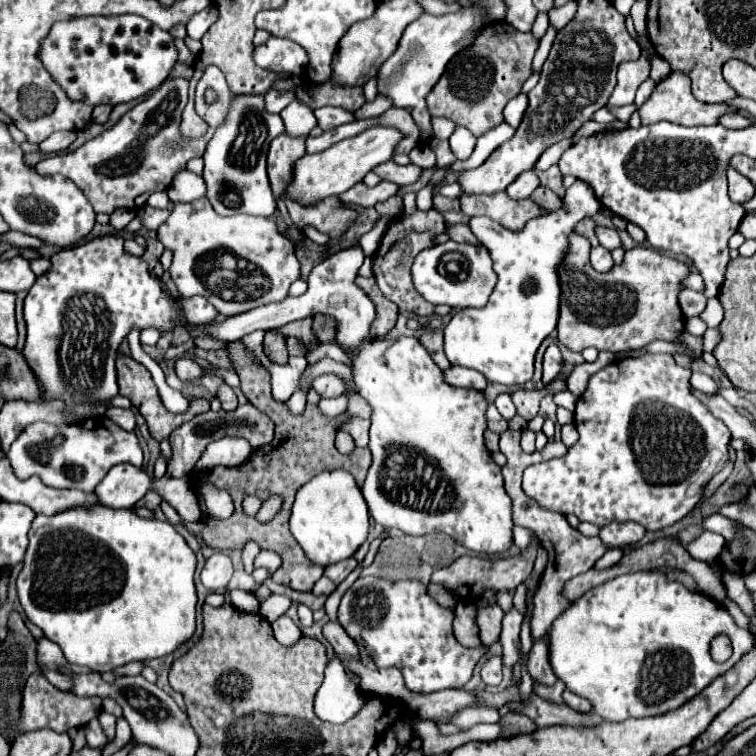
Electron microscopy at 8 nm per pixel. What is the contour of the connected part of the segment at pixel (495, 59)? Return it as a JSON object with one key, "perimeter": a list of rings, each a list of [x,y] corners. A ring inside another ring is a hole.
{"perimeter":[[[496,21],[488,27],[484,27],[480,31],[480,35],[474,39],[472,45],[464,47],[460,53],[456,53],[446,71],[442,73],[440,81],[434,85],[434,89],[428,93],[426,103],[428,103],[428,111],[432,117],[446,117],[450,121],[454,121],[456,125],[462,125],[466,129],[470,129],[470,133],[474,137],[480,137],[482,133],[486,133],[488,129],[492,129],[494,125],[504,121],[504,107],[506,103],[516,97],[524,85],[524,81],[532,75],[532,59],[534,53],[538,49],[538,39],[534,37],[534,33],[522,33],[516,31],[512,25],[508,25],[506,21]]]}

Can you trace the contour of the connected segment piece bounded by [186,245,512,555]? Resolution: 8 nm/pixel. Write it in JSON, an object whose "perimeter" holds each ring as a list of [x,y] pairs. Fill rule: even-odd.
{"perimeter":[[[358,245],[340,249],[338,253],[326,257],[312,269],[308,279],[308,291],[302,297],[290,297],[280,303],[268,303],[210,327],[200,329],[186,325],[186,329],[190,331],[190,335],[208,333],[222,341],[236,341],[256,329],[266,331],[282,327],[290,321],[306,317],[312,319],[316,315],[332,317],[336,321],[336,335],[334,335],[336,345],[340,345],[342,349],[346,349],[346,353],[352,355],[350,369],[354,387],[358,395],[362,395],[372,407],[372,417],[370,417],[372,425],[368,443],[368,449],[372,453],[372,465],[362,483],[362,495],[368,503],[372,519],[386,529],[400,529],[406,535],[446,533],[454,537],[454,541],[458,541],[460,545],[482,555],[504,553],[512,543],[512,509],[510,509],[510,497],[504,491],[504,479],[500,467],[492,461],[492,455],[484,445],[488,401],[484,393],[478,389],[448,385],[444,381],[444,373],[438,369],[438,365],[434,365],[432,357],[428,355],[426,347],[420,343],[418,337],[400,337],[396,341],[390,341],[370,335],[372,321],[376,319],[376,305],[366,295],[366,291],[356,285],[362,261],[364,253]]]}

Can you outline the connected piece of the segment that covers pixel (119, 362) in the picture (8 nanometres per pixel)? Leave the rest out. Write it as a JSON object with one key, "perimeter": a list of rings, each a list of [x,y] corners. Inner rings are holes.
{"perimeter":[[[118,353],[118,359],[116,359],[116,369],[118,369],[118,385],[120,385],[120,395],[128,397],[132,401],[134,407],[138,407],[140,415],[146,419],[148,427],[150,427],[150,433],[154,439],[162,441],[164,437],[170,435],[170,431],[174,431],[176,427],[180,427],[182,423],[186,423],[186,419],[192,419],[200,413],[200,403],[208,403],[204,399],[194,399],[190,403],[190,409],[186,413],[170,413],[164,405],[162,405],[162,399],[158,395],[158,389],[152,381],[152,375],[146,371],[144,365],[140,365],[138,361],[134,361],[132,357],[126,357],[122,353]]]}

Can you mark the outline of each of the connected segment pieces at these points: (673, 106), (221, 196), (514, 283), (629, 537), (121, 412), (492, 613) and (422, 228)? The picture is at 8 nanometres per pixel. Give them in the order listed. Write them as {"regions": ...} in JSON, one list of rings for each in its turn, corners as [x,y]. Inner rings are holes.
{"regions":[[[[670,73],[664,81],[660,81],[654,89],[654,93],[650,95],[650,99],[638,109],[640,117],[642,117],[642,125],[650,125],[650,123],[658,123],[662,119],[678,123],[678,125],[716,125],[718,117],[724,113],[730,113],[734,109],[726,107],[724,103],[718,105],[708,105],[708,103],[700,103],[694,99],[692,91],[690,91],[690,77],[686,77],[684,73]]],[[[234,95],[222,125],[204,151],[204,181],[212,207],[222,215],[250,213],[270,217],[276,211],[276,197],[266,175],[266,153],[270,141],[284,131],[280,115],[268,113],[262,95]]],[[[576,181],[572,187],[566,189],[566,193],[562,197],[562,207],[558,211],[550,211],[546,215],[530,219],[520,231],[510,231],[510,229],[502,227],[500,223],[496,223],[488,217],[472,217],[470,219],[468,225],[470,225],[472,233],[478,237],[478,241],[482,245],[486,245],[490,249],[490,255],[492,255],[492,261],[494,261],[494,271],[498,273],[498,285],[496,285],[494,293],[490,295],[490,305],[486,305],[482,309],[462,309],[446,325],[446,329],[444,329],[444,353],[446,353],[446,357],[452,365],[472,367],[472,363],[460,363],[460,357],[462,355],[466,357],[466,353],[470,353],[472,349],[488,349],[490,353],[480,353],[480,355],[488,355],[486,359],[488,359],[488,365],[492,365],[492,367],[474,367],[474,369],[480,369],[486,375],[488,382],[520,386],[532,379],[534,355],[536,355],[540,343],[558,325],[558,317],[560,317],[558,309],[560,309],[560,295],[562,295],[558,267],[562,265],[562,261],[566,259],[566,255],[570,251],[568,237],[570,237],[570,233],[574,233],[574,227],[576,227],[578,221],[582,221],[584,217],[596,215],[598,211],[600,211],[600,203],[594,197],[594,191],[590,189],[590,185]],[[498,341],[500,343],[508,341],[508,345],[504,345],[504,347],[496,345],[494,347],[494,343],[498,343]]],[[[616,521],[616,523],[608,523],[600,529],[600,537],[606,545],[610,547],[622,547],[626,543],[638,543],[644,537],[646,529],[634,521]]],[[[109,407],[105,413],[105,417],[114,421],[114,423],[126,431],[133,431],[136,428],[136,418],[131,409]]],[[[498,605],[478,607],[476,623],[480,627],[480,641],[482,641],[482,645],[492,645],[494,641],[498,641],[502,617],[504,617],[504,611]]],[[[416,209],[410,217],[394,217],[374,253],[374,277],[378,281],[378,287],[380,291],[390,299],[394,301],[400,311],[408,311],[408,313],[414,313],[414,315],[420,315],[420,317],[432,317],[434,315],[434,305],[430,305],[424,297],[420,297],[418,293],[414,293],[414,285],[410,281],[410,265],[414,261],[414,257],[434,245],[432,243],[432,237],[442,233],[444,231],[444,217],[442,213],[438,213],[436,209],[428,209],[428,211],[422,211],[422,209]]]]}

